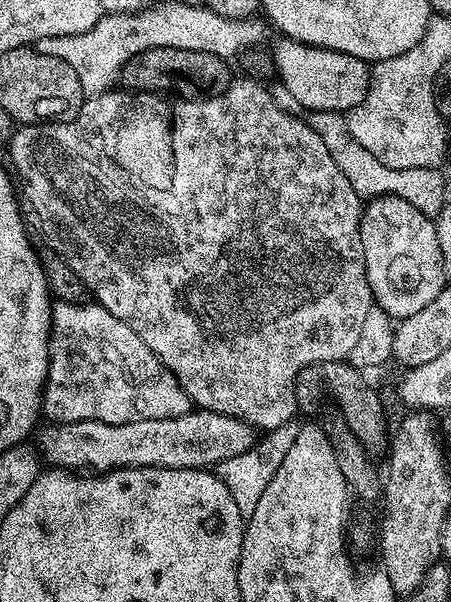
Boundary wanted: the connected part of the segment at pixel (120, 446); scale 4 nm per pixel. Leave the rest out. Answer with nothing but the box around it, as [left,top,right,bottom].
[35,408,258,474]

